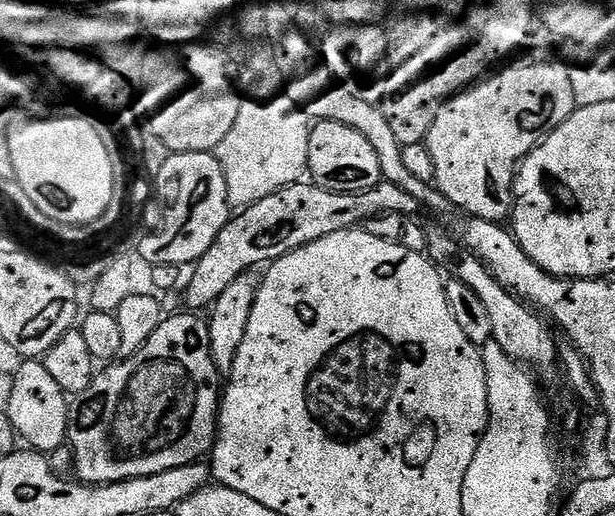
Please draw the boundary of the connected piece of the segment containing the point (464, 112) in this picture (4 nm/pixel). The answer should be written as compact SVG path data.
M520 57L509 63L514 65L506 64L501 67L506 69L498 68L468 89L461 90L456 97L450 97L439 115L435 115L435 123L431 123L431 131L423 142L435 167L433 181L438 191L451 199L454 210L461 212L462 209L462 214L498 223L510 220L513 211L513 184L526 155L578 108L575 95L571 95L568 64L548 61L545 57Z

